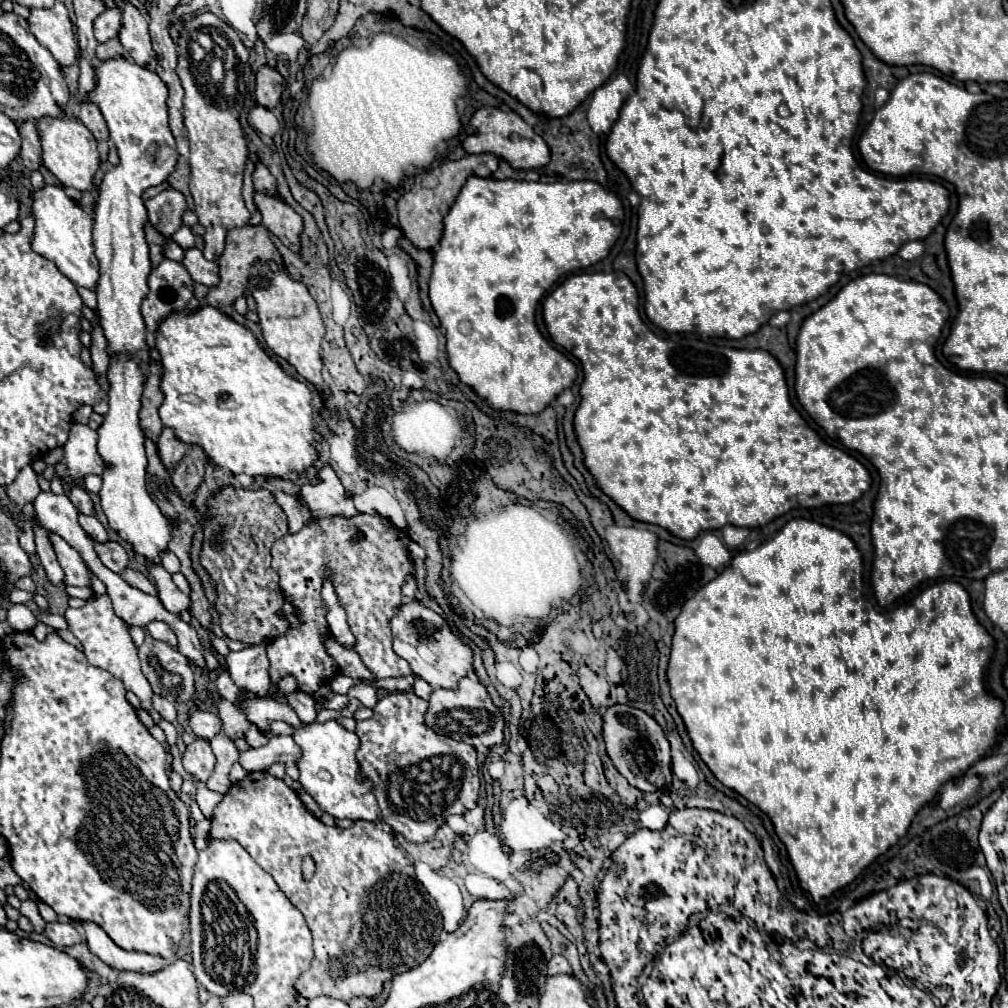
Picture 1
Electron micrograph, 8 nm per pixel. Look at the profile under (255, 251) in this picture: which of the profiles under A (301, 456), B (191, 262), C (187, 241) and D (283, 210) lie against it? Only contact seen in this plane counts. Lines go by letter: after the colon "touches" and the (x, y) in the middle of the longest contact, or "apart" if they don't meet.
A: touches (208, 304)
B: touches (218, 274)
C: apart
D: touches (265, 227)

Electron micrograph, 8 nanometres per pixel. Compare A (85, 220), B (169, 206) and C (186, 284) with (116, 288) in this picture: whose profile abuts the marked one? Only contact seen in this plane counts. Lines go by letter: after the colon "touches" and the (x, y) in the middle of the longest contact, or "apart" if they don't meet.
A: touches (95, 254)
B: touches (146, 211)
C: touches (143, 300)

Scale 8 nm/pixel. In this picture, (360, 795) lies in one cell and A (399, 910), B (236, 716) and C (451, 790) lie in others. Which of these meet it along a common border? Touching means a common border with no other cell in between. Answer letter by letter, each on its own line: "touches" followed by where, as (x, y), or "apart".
A: touches (366, 819)
B: apart
C: touches (365, 780)

